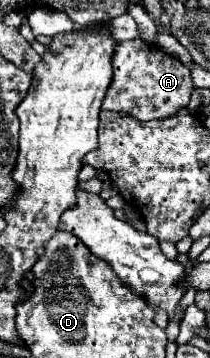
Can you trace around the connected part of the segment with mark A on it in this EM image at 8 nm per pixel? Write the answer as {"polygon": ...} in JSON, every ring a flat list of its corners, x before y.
{"polygon":[[143,39,121,41,113,55,113,83,103,99,103,109,121,111,141,121,165,119,177,109,187,107,193,93,193,81,189,69,173,55,161,51,157,45]]}

